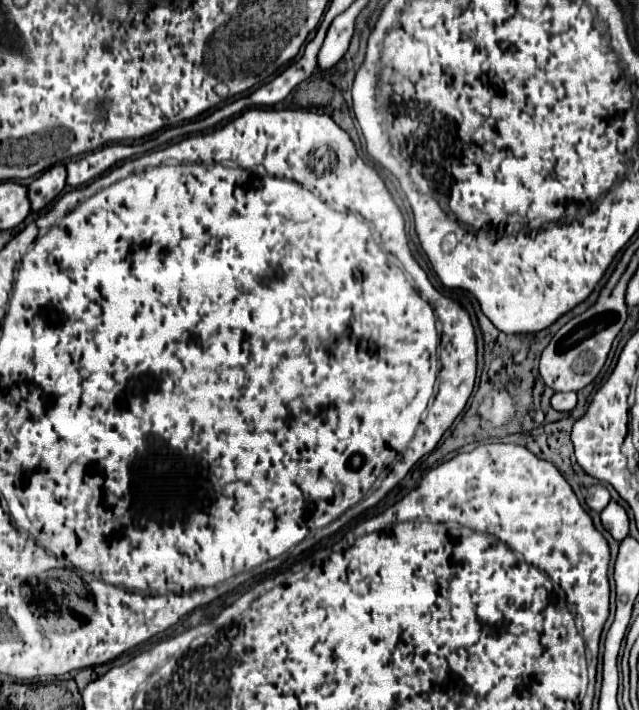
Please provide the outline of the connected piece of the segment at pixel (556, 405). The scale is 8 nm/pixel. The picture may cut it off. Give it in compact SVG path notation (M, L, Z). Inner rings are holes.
M556 392L552 396L552 408L558 410L558 412L570 412L570 410L574 410L576 402L578 402L576 392Z

